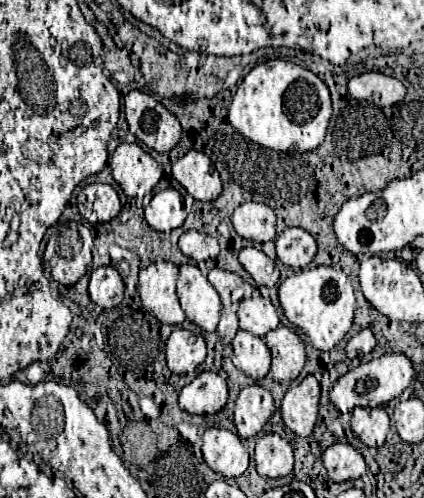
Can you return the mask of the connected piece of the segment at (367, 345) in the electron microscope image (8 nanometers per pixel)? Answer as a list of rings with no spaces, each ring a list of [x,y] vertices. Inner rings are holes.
[[[364,328],[364,330],[360,330],[356,336],[352,336],[348,340],[346,354],[348,354],[350,360],[354,360],[354,358],[360,358],[360,356],[368,356],[374,346],[376,346],[374,334],[368,328]]]

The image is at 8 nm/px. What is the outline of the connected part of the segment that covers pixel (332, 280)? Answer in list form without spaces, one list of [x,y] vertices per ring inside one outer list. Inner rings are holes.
[[[316,266],[312,270],[288,276],[278,290],[280,306],[286,318],[304,332],[310,344],[318,350],[332,350],[352,328],[356,298],[350,278],[332,266]]]

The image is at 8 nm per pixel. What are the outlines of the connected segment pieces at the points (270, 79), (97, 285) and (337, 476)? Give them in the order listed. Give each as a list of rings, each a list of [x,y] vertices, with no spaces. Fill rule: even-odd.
[[[280,58],[252,68],[236,90],[228,110],[228,120],[240,134],[278,152],[316,150],[324,140],[330,116],[328,86],[310,70]]]
[[[100,266],[90,274],[90,298],[100,308],[116,308],[124,298],[124,282],[116,268]]]
[[[336,442],[322,452],[322,462],[332,482],[346,482],[360,478],[366,472],[362,454],[346,442]]]

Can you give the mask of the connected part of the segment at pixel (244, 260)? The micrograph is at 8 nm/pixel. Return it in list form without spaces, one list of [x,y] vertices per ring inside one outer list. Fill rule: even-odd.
[[[246,246],[240,250],[240,256],[238,256],[240,264],[244,266],[244,270],[256,280],[256,284],[262,284],[262,286],[276,286],[278,284],[278,268],[274,264],[272,258],[268,258],[262,250],[254,248],[254,246]]]

